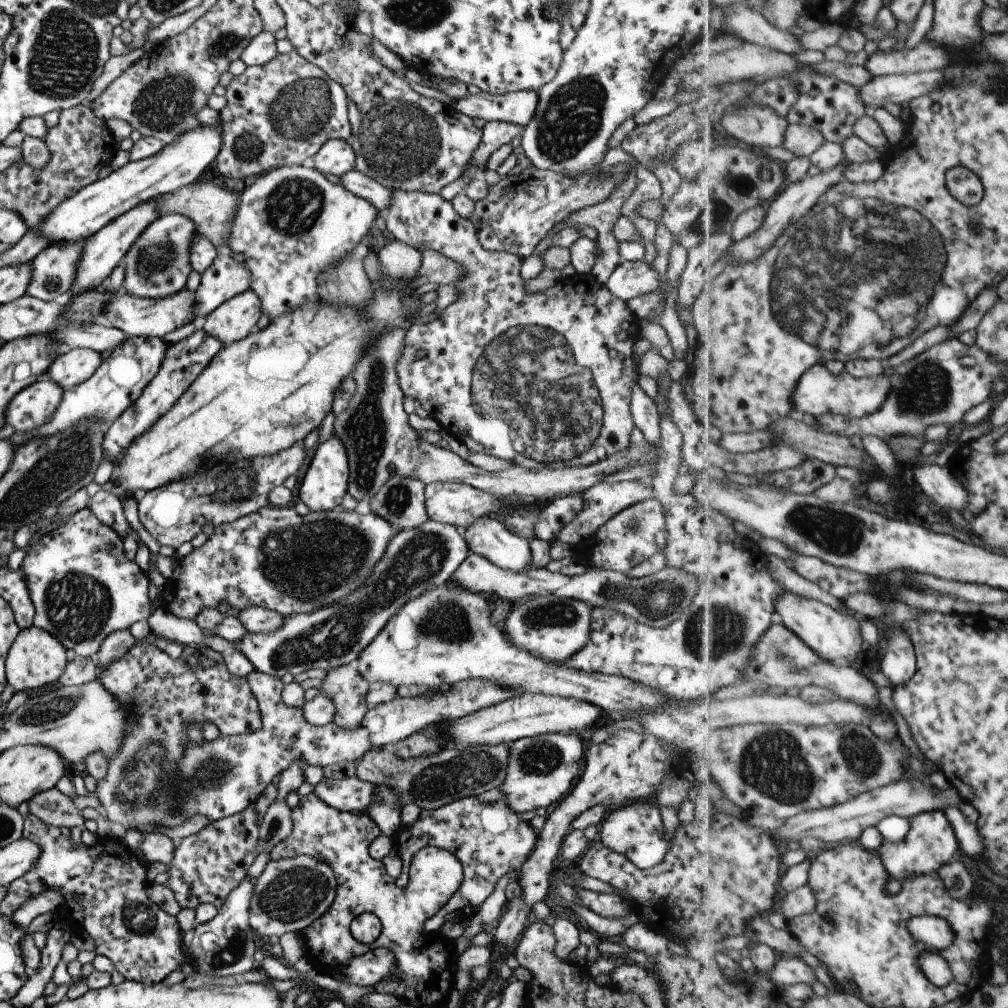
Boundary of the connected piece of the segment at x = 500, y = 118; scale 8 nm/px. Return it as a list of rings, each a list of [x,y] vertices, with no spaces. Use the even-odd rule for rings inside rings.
[[[513,91],[494,96],[480,92],[455,100],[450,108],[472,120],[506,122],[526,127],[534,117],[537,103],[537,93],[533,91]]]

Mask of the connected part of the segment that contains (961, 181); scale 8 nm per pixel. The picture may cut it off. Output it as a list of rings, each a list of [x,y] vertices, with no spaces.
[[[963,165],[949,172],[948,183],[956,199],[969,207],[982,204],[987,196],[987,189],[980,176]]]

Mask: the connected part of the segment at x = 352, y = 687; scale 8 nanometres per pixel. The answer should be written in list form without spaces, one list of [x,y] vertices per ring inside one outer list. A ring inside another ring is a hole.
[[[355,663],[326,671],[321,692],[332,700],[336,709],[334,722],[340,728],[354,730],[360,726],[360,720],[369,709],[366,702],[368,690],[369,682],[360,676]]]

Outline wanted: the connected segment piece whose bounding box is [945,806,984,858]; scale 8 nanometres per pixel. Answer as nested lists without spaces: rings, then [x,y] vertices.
[[[948,806],[945,812],[948,814],[952,824],[956,827],[956,832],[959,834],[960,842],[962,844],[962,851],[969,856],[980,856],[984,854],[984,838],[980,834],[980,826],[977,822],[969,822],[962,810],[958,806]]]

